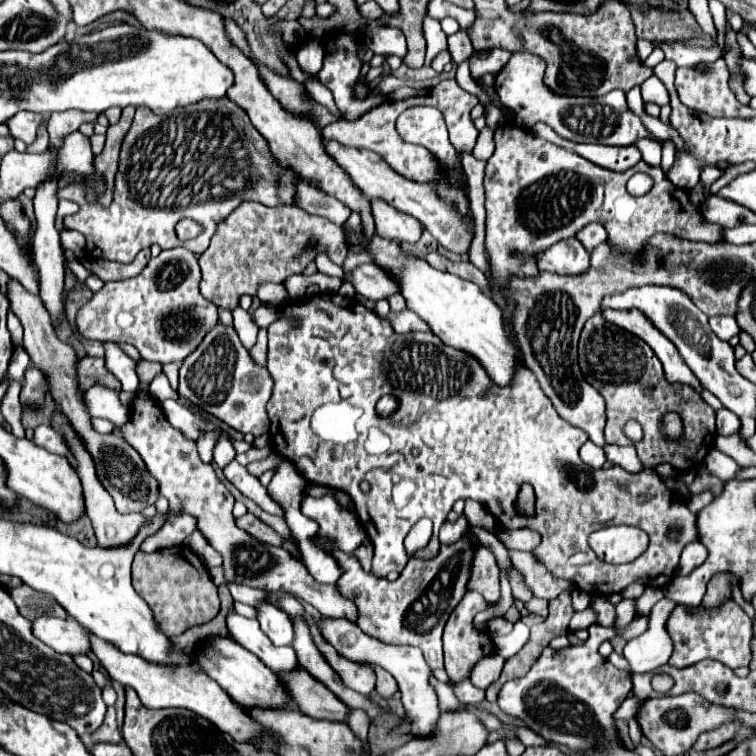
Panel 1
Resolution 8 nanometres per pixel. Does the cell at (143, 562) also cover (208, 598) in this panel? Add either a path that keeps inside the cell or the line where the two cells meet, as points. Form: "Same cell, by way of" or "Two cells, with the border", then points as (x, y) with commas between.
Same cell, by way of (164, 588)

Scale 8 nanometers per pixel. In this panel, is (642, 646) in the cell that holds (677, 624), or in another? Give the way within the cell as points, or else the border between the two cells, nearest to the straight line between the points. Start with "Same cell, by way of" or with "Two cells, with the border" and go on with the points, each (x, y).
Two cells, with the border (668, 663), (673, 650), (673, 642), (666, 630), (666, 622), (677, 605)

